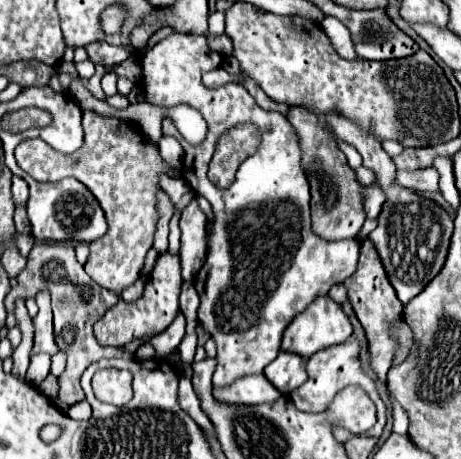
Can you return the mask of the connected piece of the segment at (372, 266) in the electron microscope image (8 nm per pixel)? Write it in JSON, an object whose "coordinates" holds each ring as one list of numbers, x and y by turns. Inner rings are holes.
{"coordinates":[[369,240,361,242,361,256,359,256,357,270,343,284,347,288,347,296,353,306,353,312,365,330,371,368,377,374,377,378,385,382,385,376,387,376,387,370,391,368,391,358,393,358,393,338,389,336,389,322,401,318,403,304,401,300,397,300,395,290,389,284,389,278,385,276,385,268,381,260,377,260,377,250,373,248,373,244,369,244]]}

